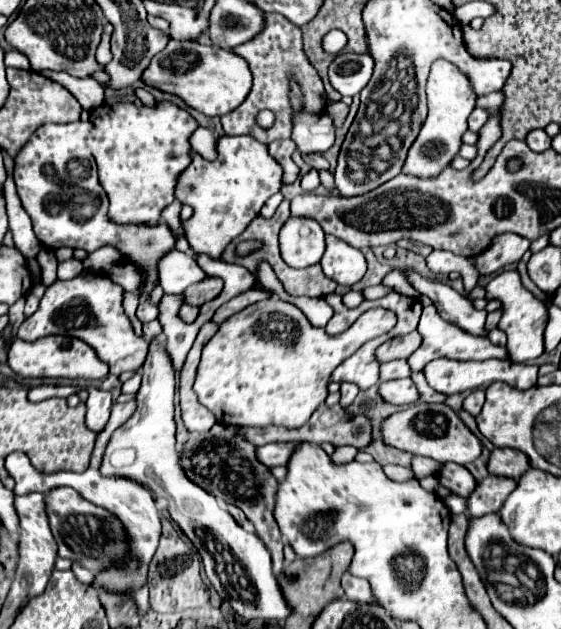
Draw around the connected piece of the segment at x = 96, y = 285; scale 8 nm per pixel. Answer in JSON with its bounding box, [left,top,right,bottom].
[19,271,147,375]

